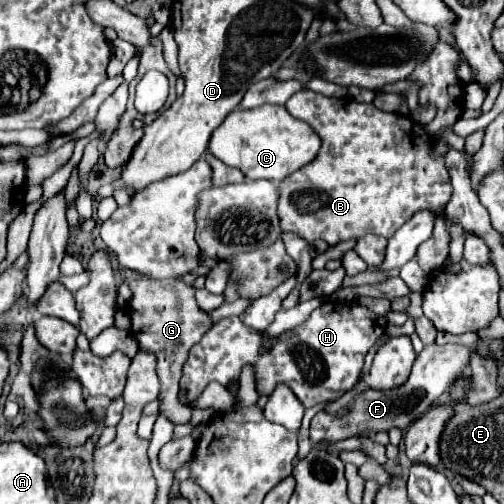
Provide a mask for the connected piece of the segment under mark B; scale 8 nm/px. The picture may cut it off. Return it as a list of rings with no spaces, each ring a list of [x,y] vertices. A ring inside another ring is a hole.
[[[298,91],[286,101],[286,109],[314,127],[322,139],[322,147],[316,159],[302,169],[294,171],[280,183],[278,217],[282,231],[294,231],[306,241],[324,239],[334,245],[350,237],[364,237],[368,233],[392,237],[416,211],[432,209],[442,213],[452,195],[450,175],[444,167],[444,159],[432,159],[432,139],[418,123],[400,113],[384,113],[374,105],[356,103],[350,97],[326,97],[310,91]]]

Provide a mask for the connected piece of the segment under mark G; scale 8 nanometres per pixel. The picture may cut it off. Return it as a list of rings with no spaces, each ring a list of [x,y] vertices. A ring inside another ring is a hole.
[[[136,279],[136,281],[124,281],[130,285],[134,297],[130,301],[128,313],[132,319],[132,335],[136,337],[138,345],[142,349],[148,349],[156,353],[158,357],[158,377],[162,381],[162,405],[160,411],[168,415],[174,423],[186,423],[190,419],[192,409],[180,405],[178,401],[178,383],[180,383],[180,373],[182,365],[188,357],[188,351],[194,343],[200,341],[208,329],[212,329],[214,321],[208,313],[204,313],[194,297],[194,287],[186,285],[184,281],[178,279],[164,279],[164,281],[152,281],[152,279]]]

